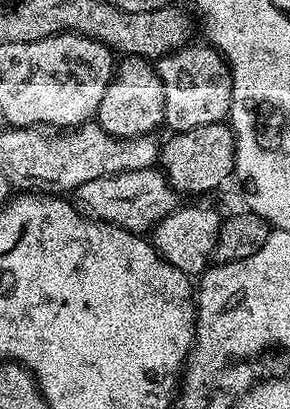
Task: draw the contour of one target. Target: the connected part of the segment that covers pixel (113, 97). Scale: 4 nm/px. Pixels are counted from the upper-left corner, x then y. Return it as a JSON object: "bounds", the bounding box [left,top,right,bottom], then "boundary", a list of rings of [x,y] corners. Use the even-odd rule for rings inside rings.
{"bounds":[94,55,166,139],"boundary":[[[138,55],[121,58],[116,64],[116,73],[102,97],[94,116],[95,122],[106,133],[119,139],[133,139],[139,135],[153,134],[164,122],[166,93],[162,93],[162,81],[155,66]]]}

